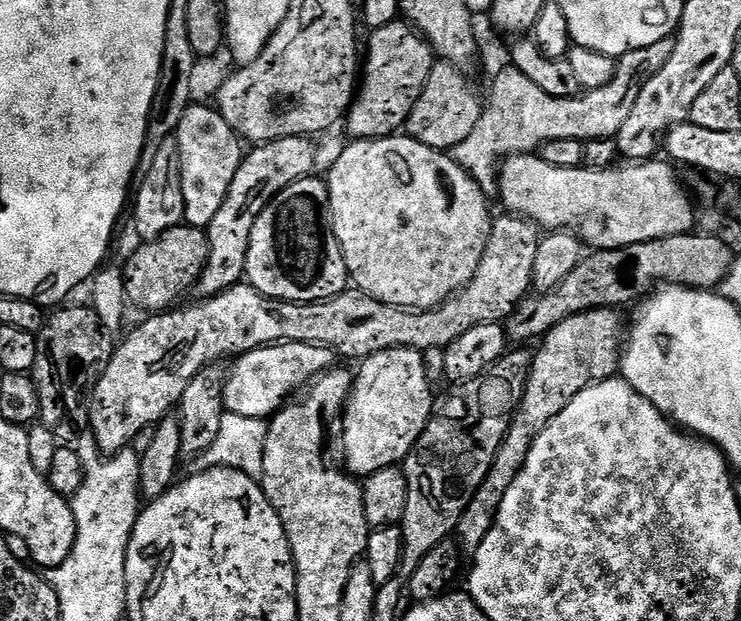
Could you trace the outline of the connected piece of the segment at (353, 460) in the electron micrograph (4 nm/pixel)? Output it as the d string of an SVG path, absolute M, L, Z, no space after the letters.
M388 348L359 365L342 425L342 460L351 475L366 478L378 470L403 465L418 438L422 438L434 403L424 356L418 348Z

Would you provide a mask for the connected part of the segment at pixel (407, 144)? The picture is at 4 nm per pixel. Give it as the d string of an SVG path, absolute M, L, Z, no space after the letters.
M384 134L376 138L380 140L356 140L333 162L332 169L329 170L328 176L326 175L326 197L328 196L326 212L330 217L330 231L338 238L351 283L364 295L395 308L435 310L461 290L467 288L469 282L476 277L476 271L482 262L488 239L492 233L494 216L493 213L488 213L489 197L485 196L474 182L471 174L461 164L457 164L447 151L426 146L407 134L392 135Z

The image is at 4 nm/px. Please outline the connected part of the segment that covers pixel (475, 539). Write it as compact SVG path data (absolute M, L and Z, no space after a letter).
M591 308L589 312L574 314L558 322L554 330L539 341L540 349L535 349L524 397L512 416L506 438L502 438L502 446L498 446L490 474L482 478L482 486L478 486L474 498L470 498L470 506L466 506L466 514L462 514L456 527L454 536L461 553L475 554L484 541L484 535L492 529L502 498L510 482L514 482L522 470L536 436L542 434L549 422L562 414L562 410L566 410L566 406L575 396L582 394L582 390L617 375L622 355L620 314L615 308Z

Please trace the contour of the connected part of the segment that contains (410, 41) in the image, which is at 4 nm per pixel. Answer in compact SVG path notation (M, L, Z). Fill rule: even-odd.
M407 22L387 24L375 29L368 40L368 57L362 60L362 79L358 100L364 104L393 104L400 118L407 118L424 89L434 63L428 41Z

